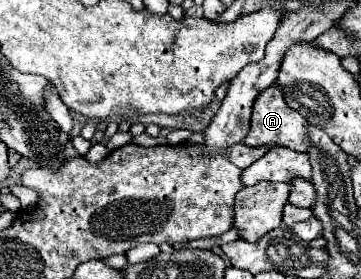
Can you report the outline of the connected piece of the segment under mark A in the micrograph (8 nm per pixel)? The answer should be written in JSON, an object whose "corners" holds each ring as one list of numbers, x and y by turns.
{"corners":[[278,83,270,85,268,89,264,89,256,101,254,101,254,107,252,107,252,123,250,123,250,131,246,135,246,139,242,141,246,145,252,145,252,147,258,147,258,145,280,145,280,147,288,147,288,149,294,149,294,151,306,151,308,145,310,145,310,139,308,139,308,133,306,133,306,119,290,109,284,101,284,95,282,95,282,87]]}

